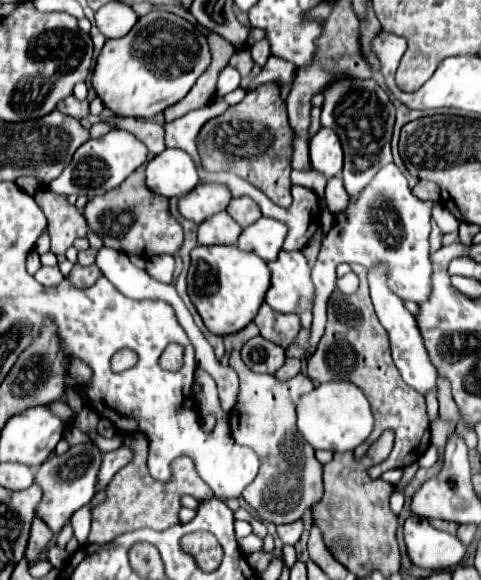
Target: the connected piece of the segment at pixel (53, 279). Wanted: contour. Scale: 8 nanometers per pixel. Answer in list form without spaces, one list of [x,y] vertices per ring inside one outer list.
[[[41,266],[35,274],[35,280],[41,282],[43,286],[57,286],[61,280],[63,280],[63,274],[59,272],[59,268],[47,268],[47,266]]]

